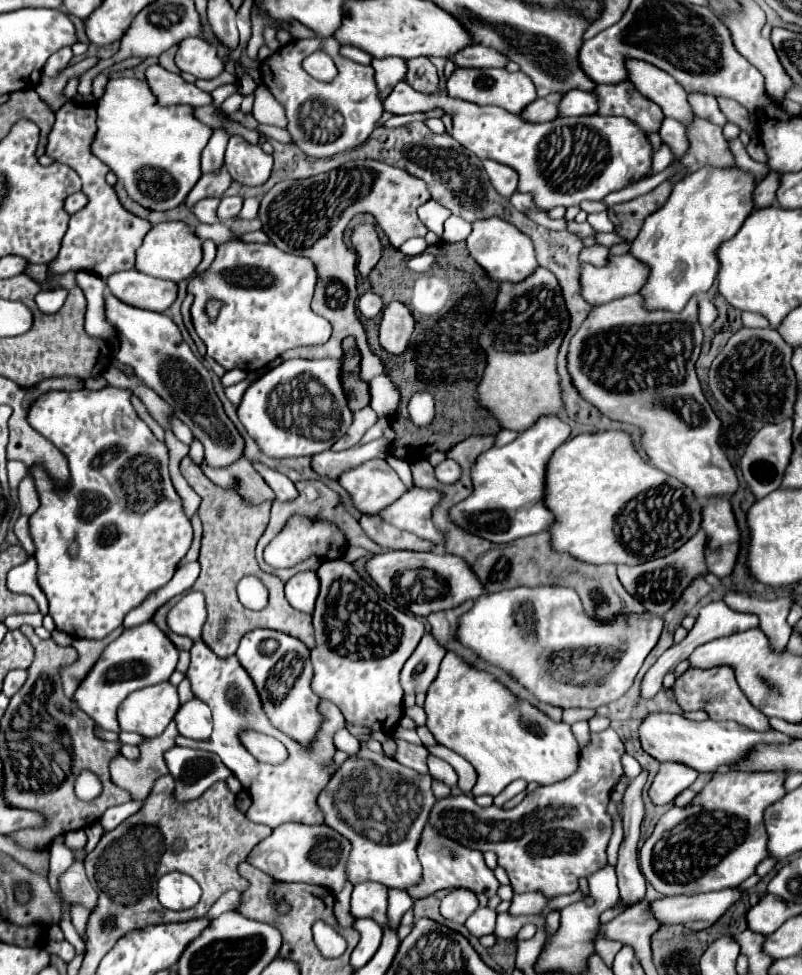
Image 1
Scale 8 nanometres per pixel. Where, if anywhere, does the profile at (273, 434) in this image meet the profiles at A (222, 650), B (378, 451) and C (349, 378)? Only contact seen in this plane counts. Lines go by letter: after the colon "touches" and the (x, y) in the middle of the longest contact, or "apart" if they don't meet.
A: apart
B: touches (321, 451)
C: touches (343, 388)

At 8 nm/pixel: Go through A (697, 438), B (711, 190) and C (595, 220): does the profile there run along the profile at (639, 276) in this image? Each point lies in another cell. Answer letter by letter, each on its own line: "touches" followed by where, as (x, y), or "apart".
A: touches (616, 298)
B: touches (646, 265)
C: apart

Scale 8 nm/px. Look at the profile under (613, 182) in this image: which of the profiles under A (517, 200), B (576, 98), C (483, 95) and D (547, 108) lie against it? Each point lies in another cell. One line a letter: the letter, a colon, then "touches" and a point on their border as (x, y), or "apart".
A: touches (529, 194)
B: touches (578, 115)
C: touches (482, 104)
D: touches (539, 121)

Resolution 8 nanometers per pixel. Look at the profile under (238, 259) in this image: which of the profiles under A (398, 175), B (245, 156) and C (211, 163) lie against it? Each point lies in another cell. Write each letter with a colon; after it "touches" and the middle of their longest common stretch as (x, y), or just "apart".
A: touches (299, 255)
B: apart
C: apart

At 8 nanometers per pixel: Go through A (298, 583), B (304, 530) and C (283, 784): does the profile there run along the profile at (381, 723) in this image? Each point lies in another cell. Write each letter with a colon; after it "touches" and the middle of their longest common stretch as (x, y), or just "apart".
A: touches (318, 591)
B: touches (331, 560)
C: touches (337, 706)

